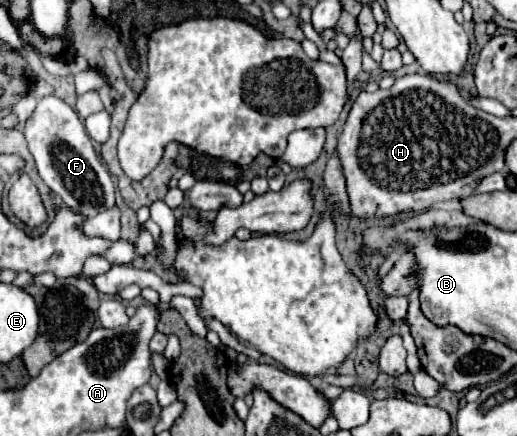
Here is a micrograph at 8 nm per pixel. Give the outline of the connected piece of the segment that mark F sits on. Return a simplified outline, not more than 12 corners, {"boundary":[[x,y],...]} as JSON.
{"boundary":[[40,99],[24,135],[42,181],[90,219],[116,185],[78,113]]}

